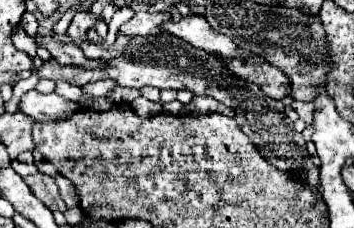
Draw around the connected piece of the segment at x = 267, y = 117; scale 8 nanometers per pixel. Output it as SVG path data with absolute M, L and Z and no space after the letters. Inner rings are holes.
M159 33L159 35L147 35L147 37L135 37L125 53L117 59L111 59L111 65L107 69L83 69L83 67L65 67L55 61L45 61L41 69L37 69L37 75L41 79L53 79L53 81L67 81L71 85L87 85L91 81L99 79L115 79L117 85L123 87L143 87L153 85L157 89L177 89L177 91L191 91L193 95L211 95L219 103L231 107L235 111L235 121L241 125L241 131L249 135L251 143L257 147L257 151L279 171L289 173L295 177L295 181L303 181L307 187L311 187L321 199L321 183L319 183L319 167L313 163L313 157L307 151L307 143L301 133L295 131L293 121L285 115L283 101L265 97L261 93L259 85L253 85L249 81L241 81L241 77L233 77L229 73L229 67L225 61L217 55L205 53L203 49L197 49L179 37L173 37L171 33Z

